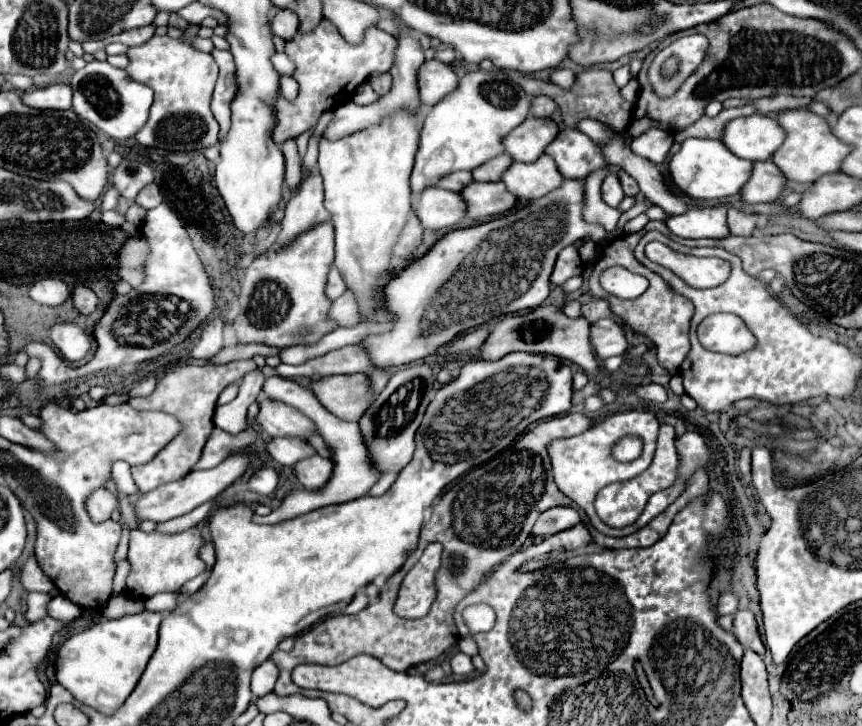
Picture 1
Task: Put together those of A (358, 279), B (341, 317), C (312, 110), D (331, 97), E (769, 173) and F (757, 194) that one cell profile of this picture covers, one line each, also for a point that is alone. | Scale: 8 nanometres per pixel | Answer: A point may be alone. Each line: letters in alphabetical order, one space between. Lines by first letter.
A
B
C D
E F

